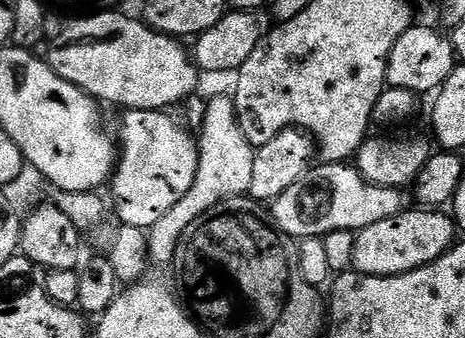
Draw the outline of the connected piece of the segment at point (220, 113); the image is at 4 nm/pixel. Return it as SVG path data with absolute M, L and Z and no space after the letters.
M231 94L216 95L209 101L200 131L198 173L194 185L190 185L190 193L186 193L186 197L182 197L182 201L178 201L178 205L174 205L174 209L170 209L170 213L166 213L166 217L162 217L162 221L158 221L158 225L154 225L147 232L148 250L153 260L171 260L186 225L219 208L222 201L248 195L250 180L254 174L256 151L240 131L236 120L236 100Z

